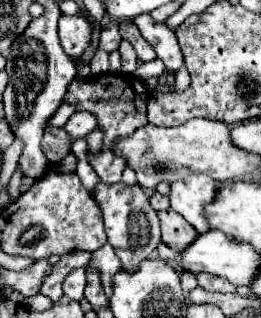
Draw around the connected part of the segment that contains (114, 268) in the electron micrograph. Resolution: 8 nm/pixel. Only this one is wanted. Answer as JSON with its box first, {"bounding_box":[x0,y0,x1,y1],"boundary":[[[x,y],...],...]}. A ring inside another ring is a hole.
{"bounding_box":[91,243,121,297],"boundary":[[[107,243],[103,245],[101,249],[97,249],[91,257],[91,267],[99,269],[101,273],[101,283],[103,283],[103,289],[105,289],[105,295],[111,297],[113,295],[113,273],[117,273],[121,269],[121,261],[117,259],[113,247]]]}

